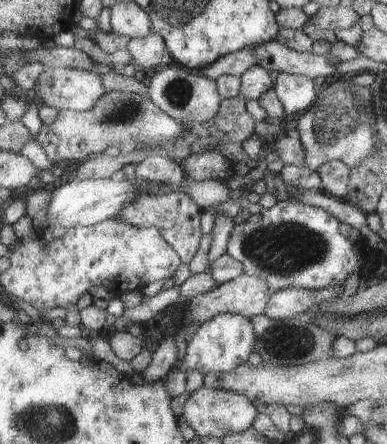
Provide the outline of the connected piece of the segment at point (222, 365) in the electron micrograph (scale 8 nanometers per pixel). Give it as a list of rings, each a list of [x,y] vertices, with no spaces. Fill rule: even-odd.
[[[223,313],[205,321],[186,344],[183,361],[179,362],[182,371],[189,375],[196,371],[202,376],[209,372],[231,373],[237,370],[249,355],[254,353],[257,333],[253,321],[241,314]]]

